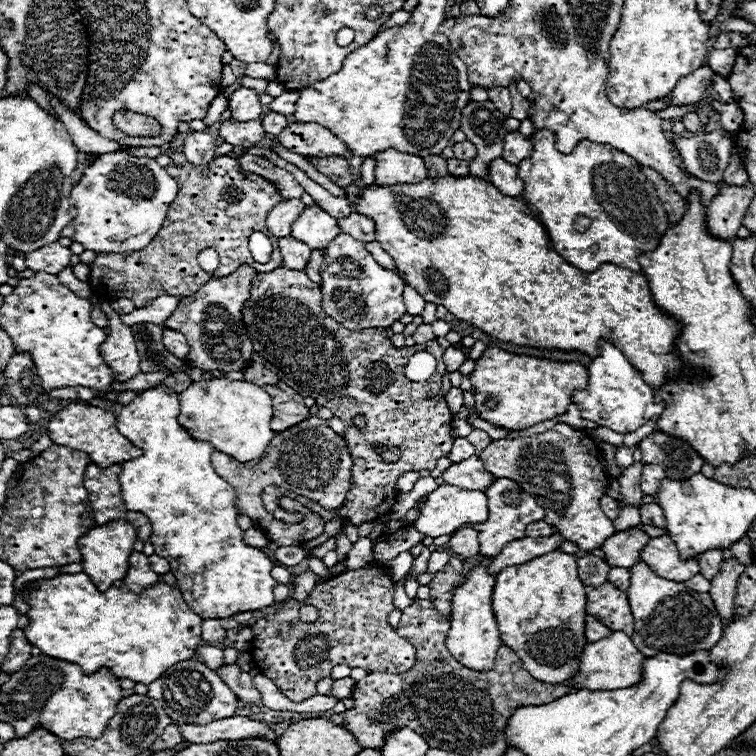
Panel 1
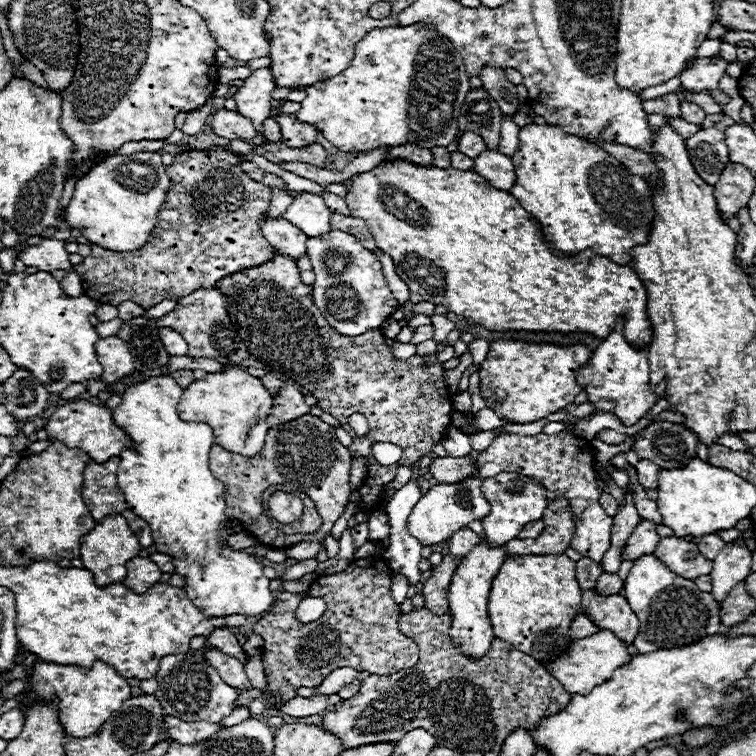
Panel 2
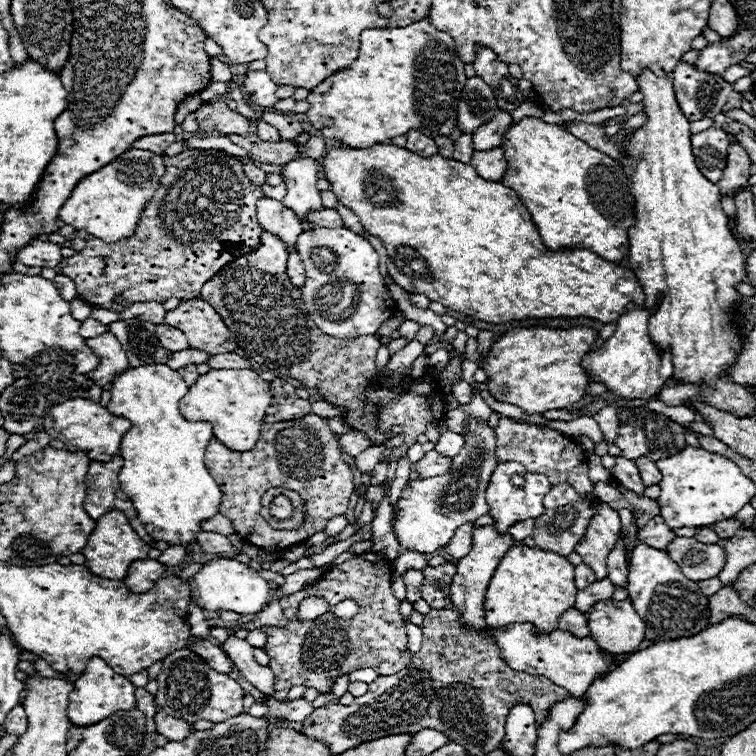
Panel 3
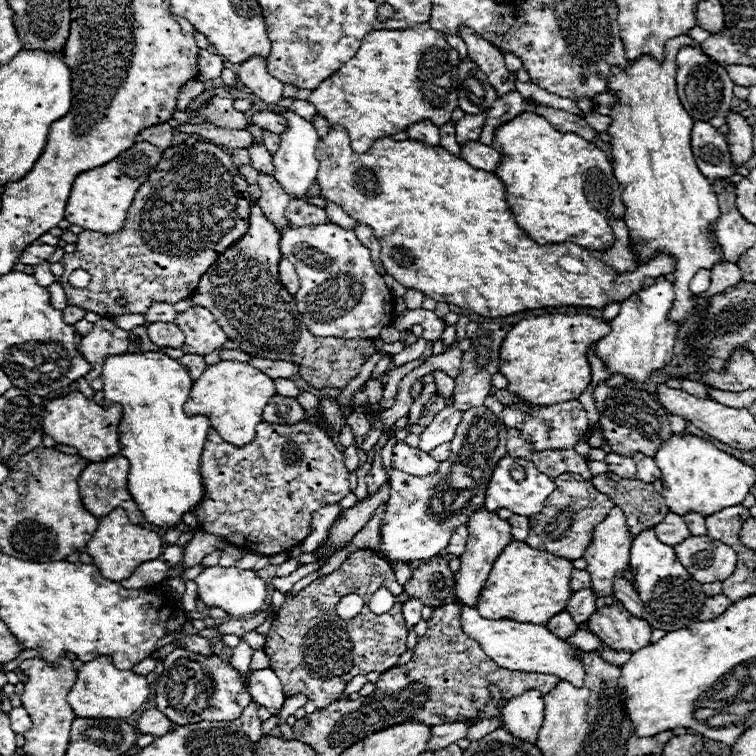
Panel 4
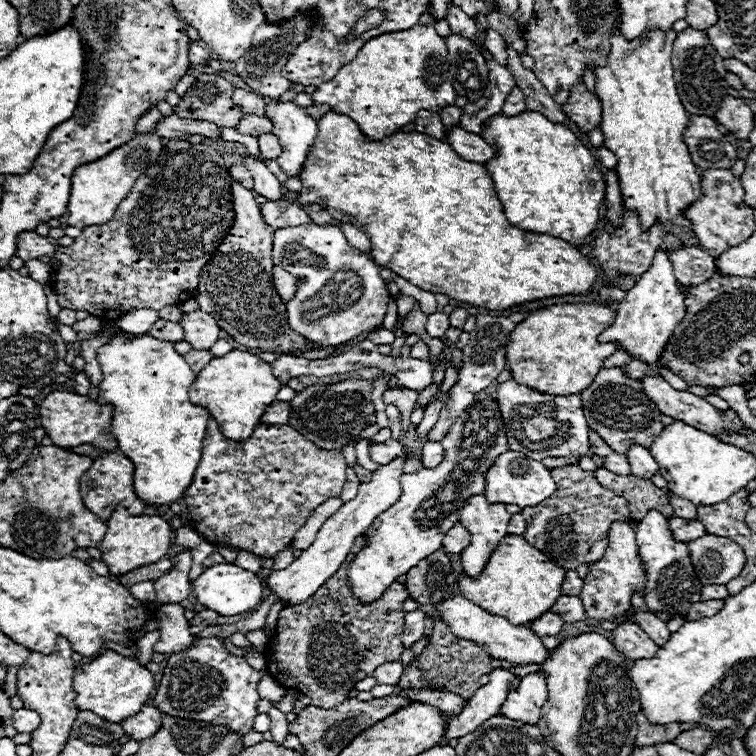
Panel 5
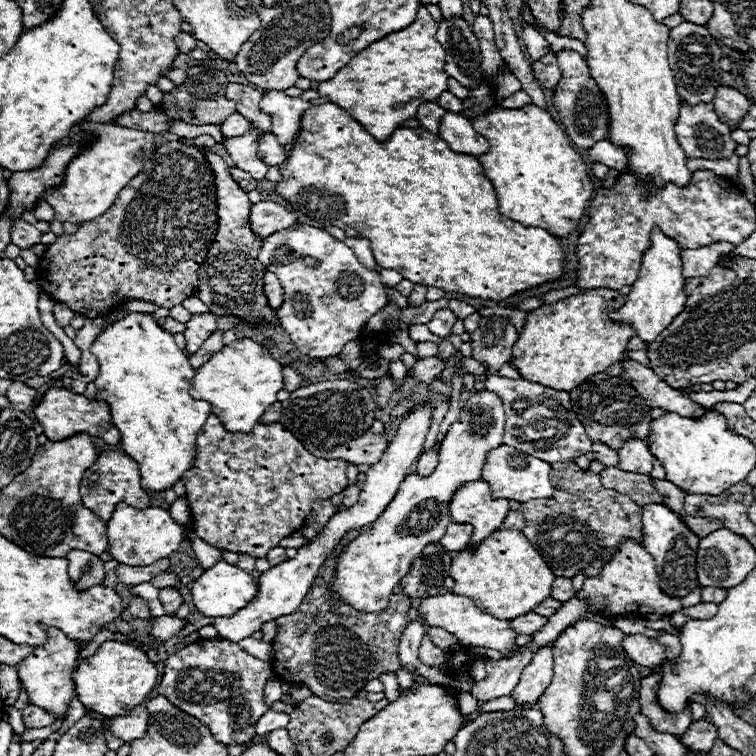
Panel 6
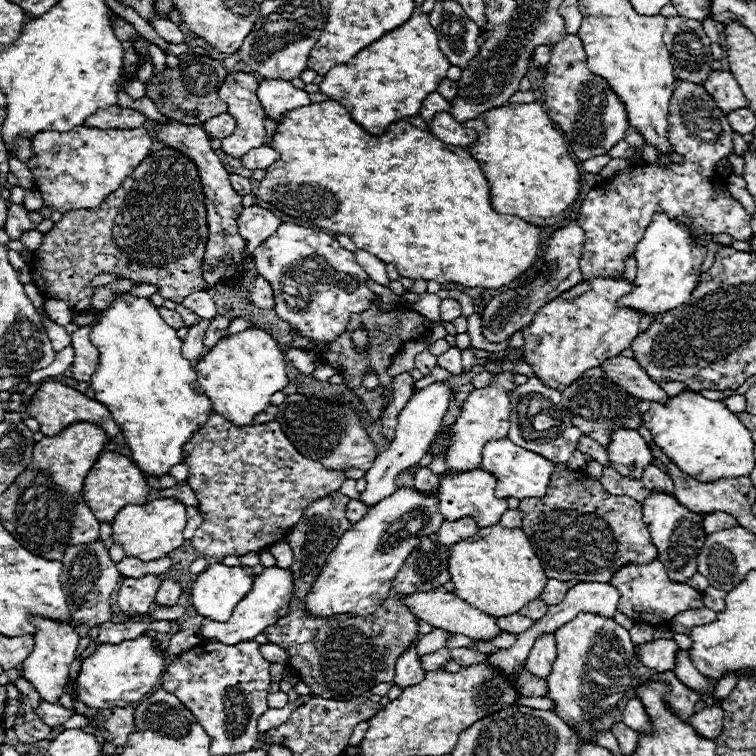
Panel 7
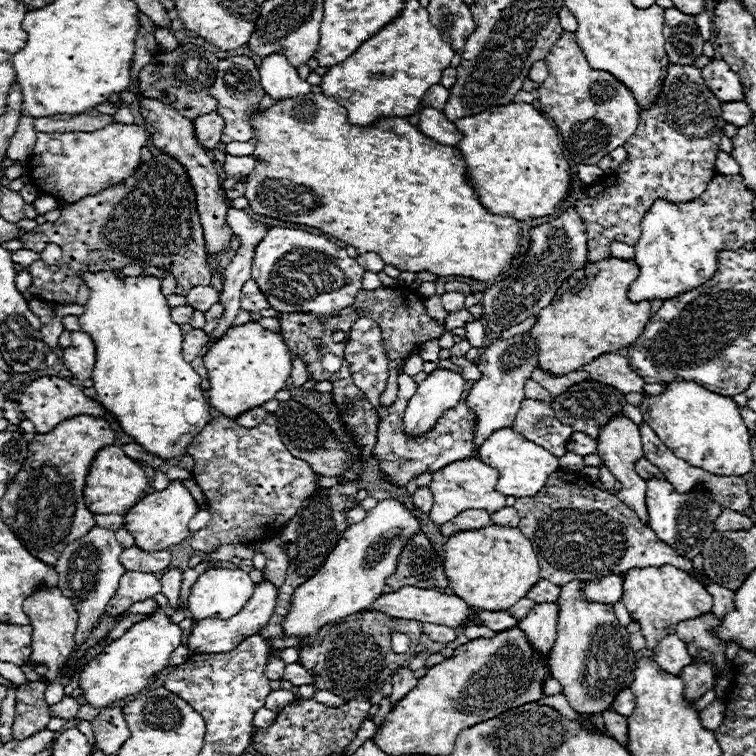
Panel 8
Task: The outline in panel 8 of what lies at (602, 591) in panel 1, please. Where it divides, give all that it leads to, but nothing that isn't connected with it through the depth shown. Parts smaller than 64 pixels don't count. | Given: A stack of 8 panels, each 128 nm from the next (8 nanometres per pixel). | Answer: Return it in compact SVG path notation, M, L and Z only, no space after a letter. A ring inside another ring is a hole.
M674 634L662 638L662 640L656 644L656 648L654 648L654 660L658 662L658 666L660 666L662 670L666 670L668 674L674 674L674 676L676 676L684 666L692 664L690 654L686 652L686 644L684 644L678 636L674 636Z

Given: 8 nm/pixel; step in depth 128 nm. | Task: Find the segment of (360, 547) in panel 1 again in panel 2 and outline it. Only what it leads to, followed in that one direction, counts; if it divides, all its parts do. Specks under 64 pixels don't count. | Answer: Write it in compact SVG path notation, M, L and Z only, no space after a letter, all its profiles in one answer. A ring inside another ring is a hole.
M360 522L352 528L352 538L354 538L354 546L360 548L364 546L366 542L370 542L370 534L368 534L368 524L366 522Z

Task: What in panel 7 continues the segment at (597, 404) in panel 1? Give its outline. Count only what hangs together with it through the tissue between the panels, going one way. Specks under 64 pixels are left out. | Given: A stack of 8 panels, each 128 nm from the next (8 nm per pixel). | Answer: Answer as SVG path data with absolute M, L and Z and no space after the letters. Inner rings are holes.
M656 212L654 220L646 228L644 238L638 242L636 252L634 252L636 268L638 268L634 288L630 294L618 300L618 306L638 310L640 314L656 316L656 314L664 314L666 310L674 310L686 304L690 298L690 292L694 290L700 278L700 266L706 256L706 248L704 248L706 240L714 240L724 246L730 246L732 242L728 234L718 234L718 236L706 234L706 236L700 236L696 244L692 244L686 228L676 226L676 222L668 220L662 212Z

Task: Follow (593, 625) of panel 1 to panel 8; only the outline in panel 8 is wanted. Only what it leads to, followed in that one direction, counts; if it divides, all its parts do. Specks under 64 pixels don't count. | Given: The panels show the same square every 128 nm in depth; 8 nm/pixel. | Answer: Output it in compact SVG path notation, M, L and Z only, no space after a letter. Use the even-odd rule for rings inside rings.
M476 610L478 618L482 620L482 624L486 624L490 630L494 632L504 632L510 628L516 628L520 622L510 616L508 612L488 612L488 610Z

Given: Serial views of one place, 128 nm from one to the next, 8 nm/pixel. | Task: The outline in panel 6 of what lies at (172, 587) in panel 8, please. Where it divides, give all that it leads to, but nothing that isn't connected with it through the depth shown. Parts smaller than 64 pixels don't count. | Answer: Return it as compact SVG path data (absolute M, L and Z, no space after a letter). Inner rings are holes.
M160 590L160 602L162 602L166 614L172 616L172 614L180 608L182 596L180 596L180 592L176 592L176 590Z

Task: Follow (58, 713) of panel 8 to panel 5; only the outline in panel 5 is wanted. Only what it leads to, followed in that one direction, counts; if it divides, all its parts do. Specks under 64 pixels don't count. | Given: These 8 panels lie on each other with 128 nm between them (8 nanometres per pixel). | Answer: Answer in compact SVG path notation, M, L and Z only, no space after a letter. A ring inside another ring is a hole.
M18 708L14 710L12 714L12 726L18 730L18 732L32 732L36 730L40 724L40 716L34 712L34 710L28 710L28 708Z

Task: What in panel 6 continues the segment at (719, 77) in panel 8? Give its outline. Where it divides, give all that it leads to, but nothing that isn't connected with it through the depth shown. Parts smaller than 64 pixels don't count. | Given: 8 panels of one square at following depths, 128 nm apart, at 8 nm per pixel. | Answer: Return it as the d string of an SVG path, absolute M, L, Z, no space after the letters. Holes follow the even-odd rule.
M720 86L718 88L718 94L714 98L714 110L718 114L718 118L722 118L722 122L726 122L732 130L738 128L740 120L748 114L752 102L740 94L738 90L734 88L728 88L728 86Z

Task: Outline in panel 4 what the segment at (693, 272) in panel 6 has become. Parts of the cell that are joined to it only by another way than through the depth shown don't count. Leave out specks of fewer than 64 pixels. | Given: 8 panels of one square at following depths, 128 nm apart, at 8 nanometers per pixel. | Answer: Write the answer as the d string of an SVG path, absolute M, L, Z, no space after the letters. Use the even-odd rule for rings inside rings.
M332 126L330 132L318 142L318 148L316 148L316 158L320 162L320 168L318 168L318 184L320 184L320 190L322 190L322 196L330 202L336 202L340 204L356 222L362 222L366 226L370 226L382 246L382 264L386 268L386 272L390 276L396 278L396 282L400 282L402 286L406 288L414 288L414 290L420 290L422 294L434 298L436 302L446 302L446 304L456 304L464 310L470 310L478 316L484 316L484 318L498 318L498 316L510 316L510 314L516 314L516 312L524 312L524 310L538 310L538 308L556 308L556 306L582 306L582 308L606 308L610 302L624 302L630 294L634 292L640 292L642 287L642 278L646 276L660 276L660 274L670 274L674 270L674 260L668 258L668 256L658 256L656 260L652 260L650 264L646 266L640 266L638 270L634 272L616 272L612 270L612 266L604 264L602 260L594 258L586 248L582 246L576 246L576 244L536 244L534 240L530 240L530 236L514 222L514 214L510 212L510 206L506 202L506 188L502 184L502 180L490 172L484 172L484 170L478 170L478 168L472 168L468 162L464 162L462 158L450 154L448 150L442 150L440 146L424 146L416 140L404 140L404 142L396 142L392 138L380 138L374 142L374 146L364 152L364 154L356 154L352 152L350 148L350 138L348 138L348 132L344 128L338 128L338 126ZM698 272L696 278L690 282L692 288L690 290L696 290L696 292L706 292L708 286L710 286L710 272Z

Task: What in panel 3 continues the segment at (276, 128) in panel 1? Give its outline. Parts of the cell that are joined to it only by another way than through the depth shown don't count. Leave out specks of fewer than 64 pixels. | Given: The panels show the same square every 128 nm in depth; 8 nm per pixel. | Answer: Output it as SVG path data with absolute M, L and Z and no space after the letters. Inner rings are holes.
M256 120L256 130L258 130L258 138L266 138L266 142L280 142L280 134L274 126L266 124L264 120Z

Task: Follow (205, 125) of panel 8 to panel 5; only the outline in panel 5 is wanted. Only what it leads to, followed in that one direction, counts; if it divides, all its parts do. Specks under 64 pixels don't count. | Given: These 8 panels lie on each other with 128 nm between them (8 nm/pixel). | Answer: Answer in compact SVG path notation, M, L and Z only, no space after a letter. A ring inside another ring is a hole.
M244 114L240 124L236 126L238 132L242 134L248 134L248 136L260 136L260 134L266 134L266 132L272 132L274 124L270 122L270 118L266 116L256 116L256 114Z

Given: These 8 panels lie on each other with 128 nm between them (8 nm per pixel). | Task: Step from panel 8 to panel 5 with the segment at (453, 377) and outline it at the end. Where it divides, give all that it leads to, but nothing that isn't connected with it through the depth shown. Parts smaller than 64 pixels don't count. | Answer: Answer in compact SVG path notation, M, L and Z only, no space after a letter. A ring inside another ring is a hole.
M396 458L390 464L384 464L376 472L372 472L372 480L366 484L360 484L358 496L350 502L344 502L344 506L332 514L322 528L316 534L316 540L308 550L302 550L302 556L296 558L288 568L284 570L274 570L268 576L268 588L274 590L280 600L286 600L290 606L306 600L310 594L314 594L346 560L350 554L350 548L354 544L354 538L364 534L366 528L374 522L378 514L388 510L398 498L400 498L400 476L402 476L402 460Z

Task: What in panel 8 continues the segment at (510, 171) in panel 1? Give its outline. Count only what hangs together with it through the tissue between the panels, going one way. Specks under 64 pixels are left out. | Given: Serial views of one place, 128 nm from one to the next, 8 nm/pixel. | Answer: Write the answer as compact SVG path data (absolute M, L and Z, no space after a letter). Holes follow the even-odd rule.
M422 108L420 110L420 124L418 130L426 136L434 138L436 142L442 142L446 146L456 146L462 140L462 132L450 122L444 112L434 108Z

